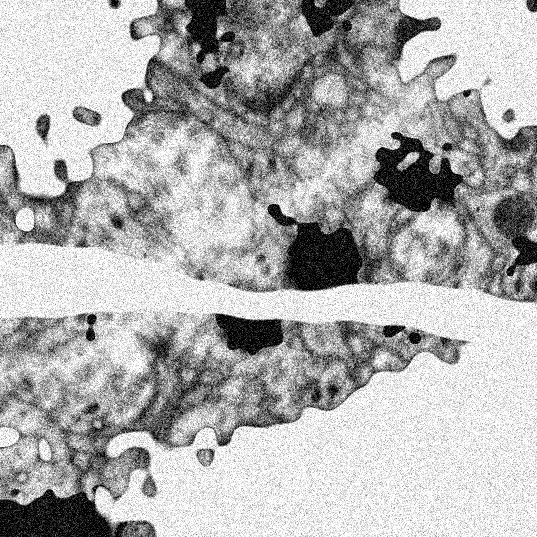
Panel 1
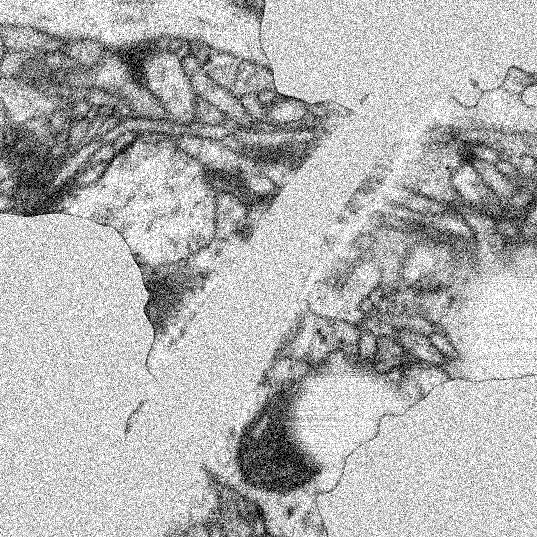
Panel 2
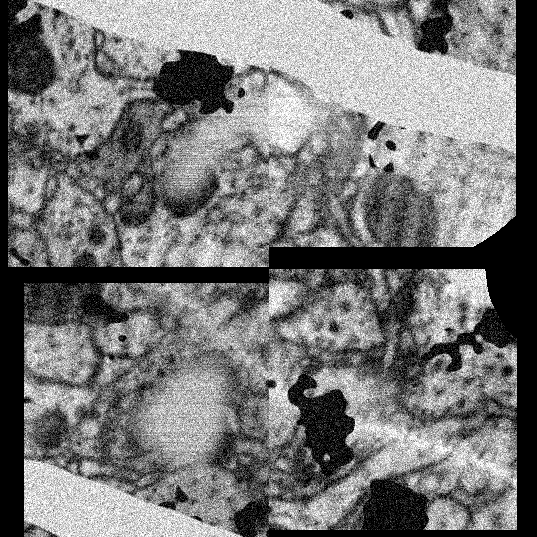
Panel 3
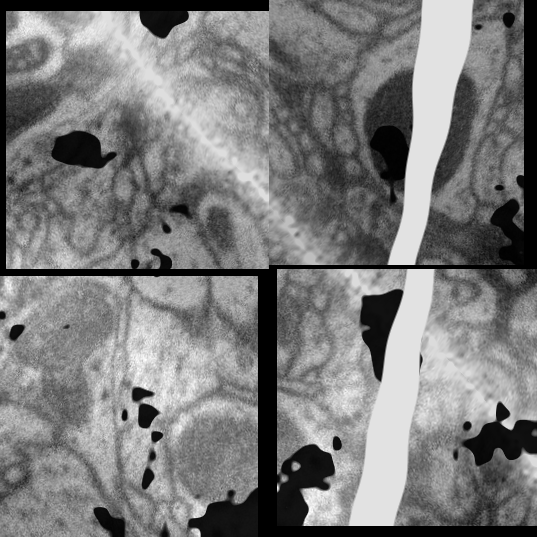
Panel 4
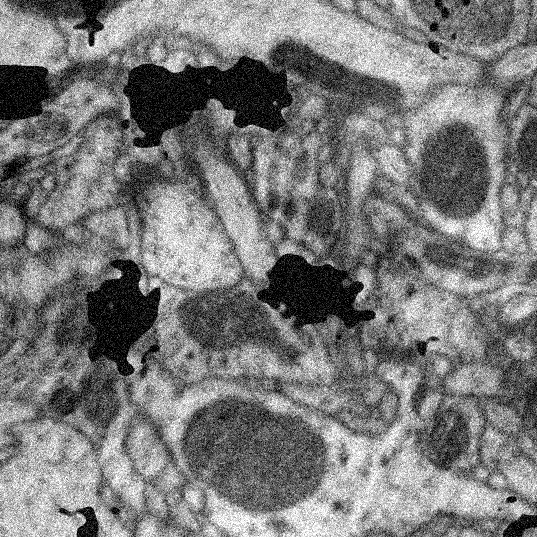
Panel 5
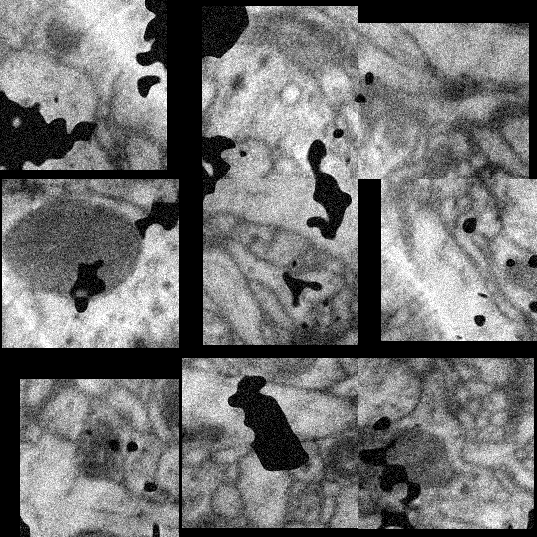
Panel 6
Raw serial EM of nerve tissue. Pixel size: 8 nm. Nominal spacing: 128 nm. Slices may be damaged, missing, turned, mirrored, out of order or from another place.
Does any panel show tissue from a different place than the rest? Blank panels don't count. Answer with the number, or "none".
3

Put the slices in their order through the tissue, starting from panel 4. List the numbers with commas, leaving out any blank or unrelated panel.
4, 5, 6, 2, 1

